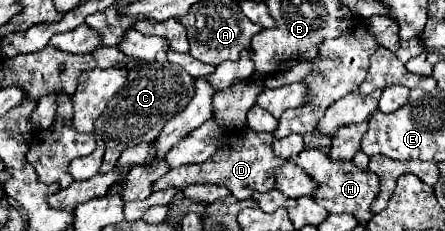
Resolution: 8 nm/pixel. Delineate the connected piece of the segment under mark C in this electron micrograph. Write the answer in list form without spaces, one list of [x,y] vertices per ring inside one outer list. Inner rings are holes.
[[[133,62],[127,66],[127,80],[123,88],[109,100],[109,106],[95,122],[95,132],[105,142],[105,160],[101,172],[115,168],[121,150],[135,146],[137,142],[149,142],[159,136],[165,122],[185,110],[189,98],[193,96],[193,78],[181,70],[181,66],[171,62]]]

